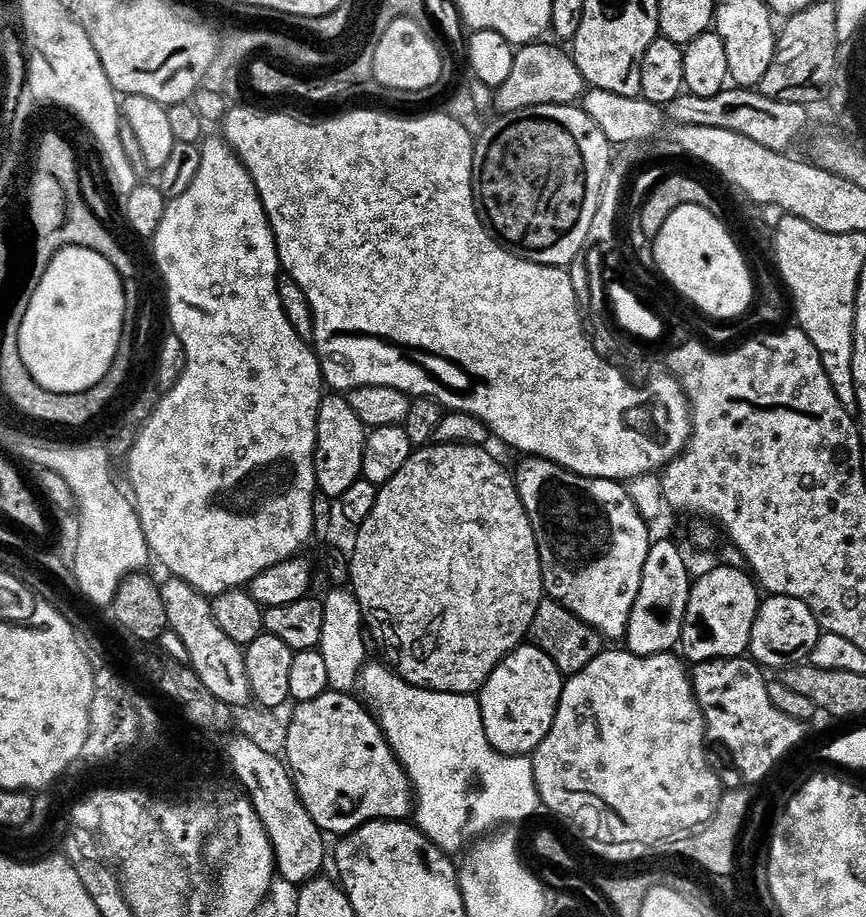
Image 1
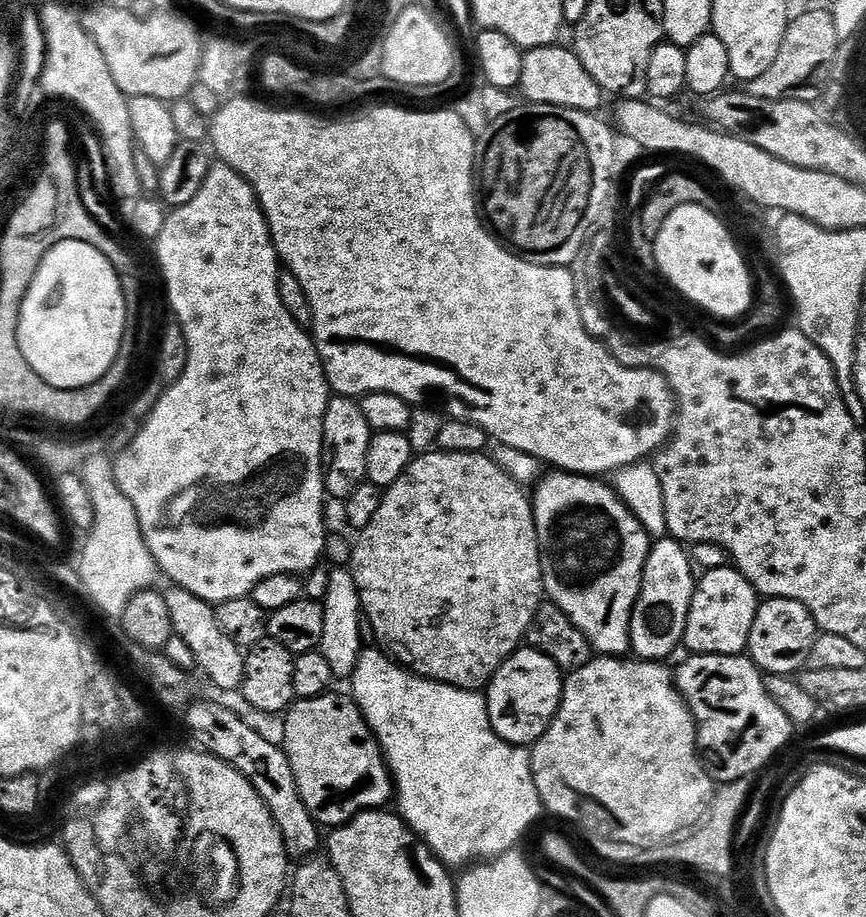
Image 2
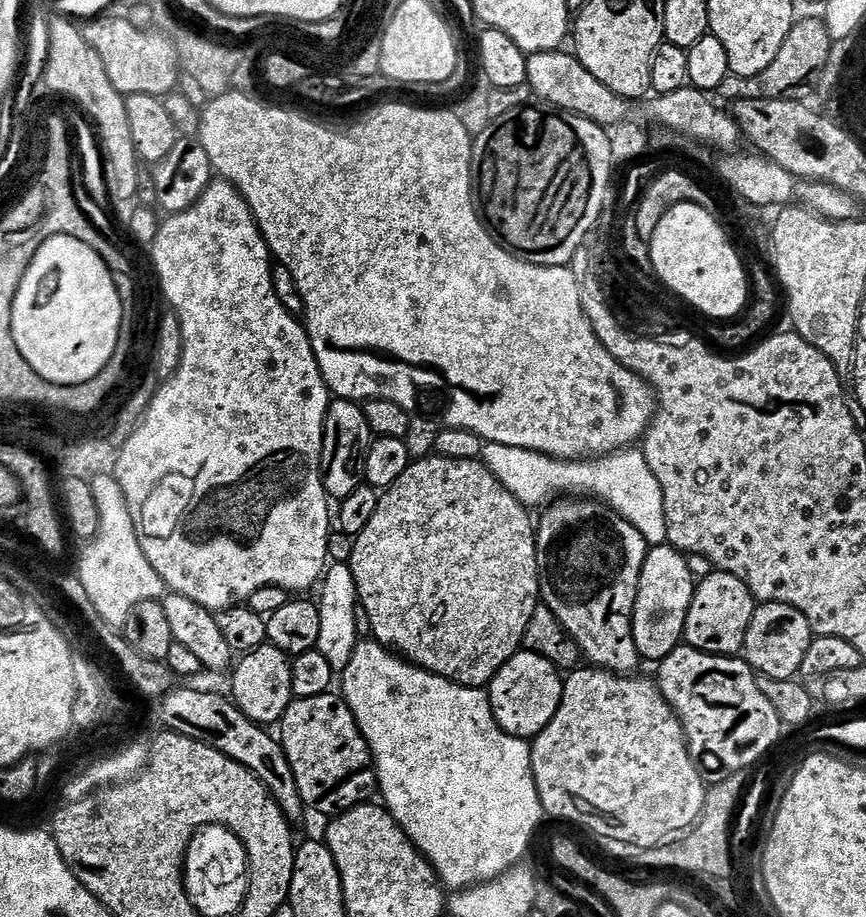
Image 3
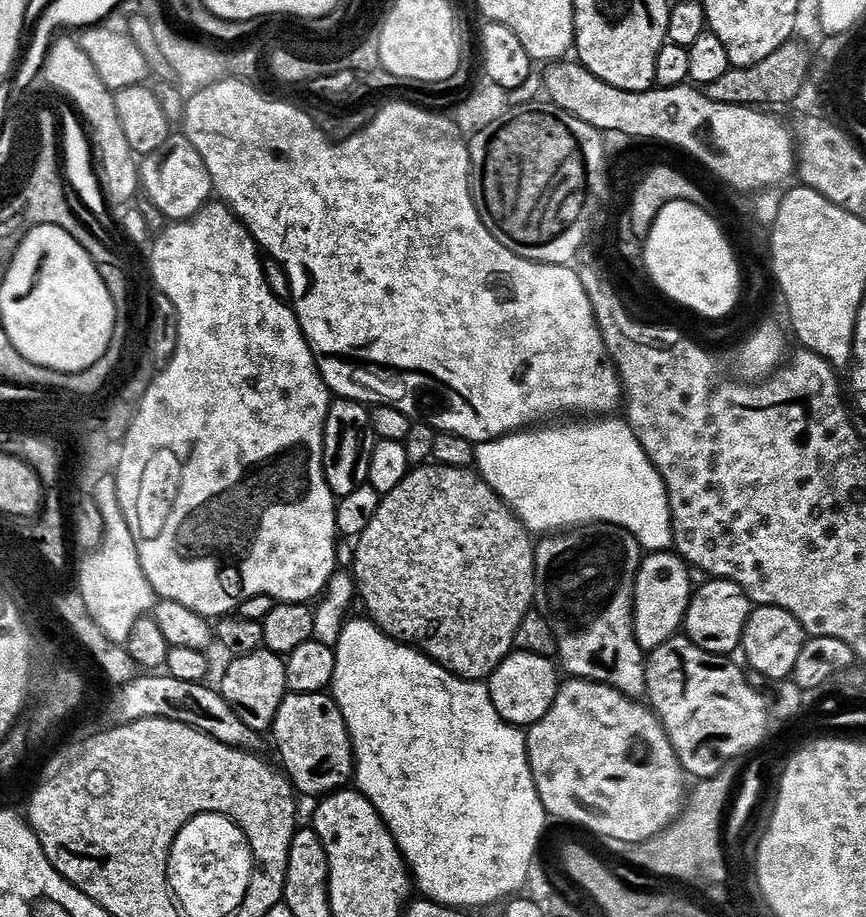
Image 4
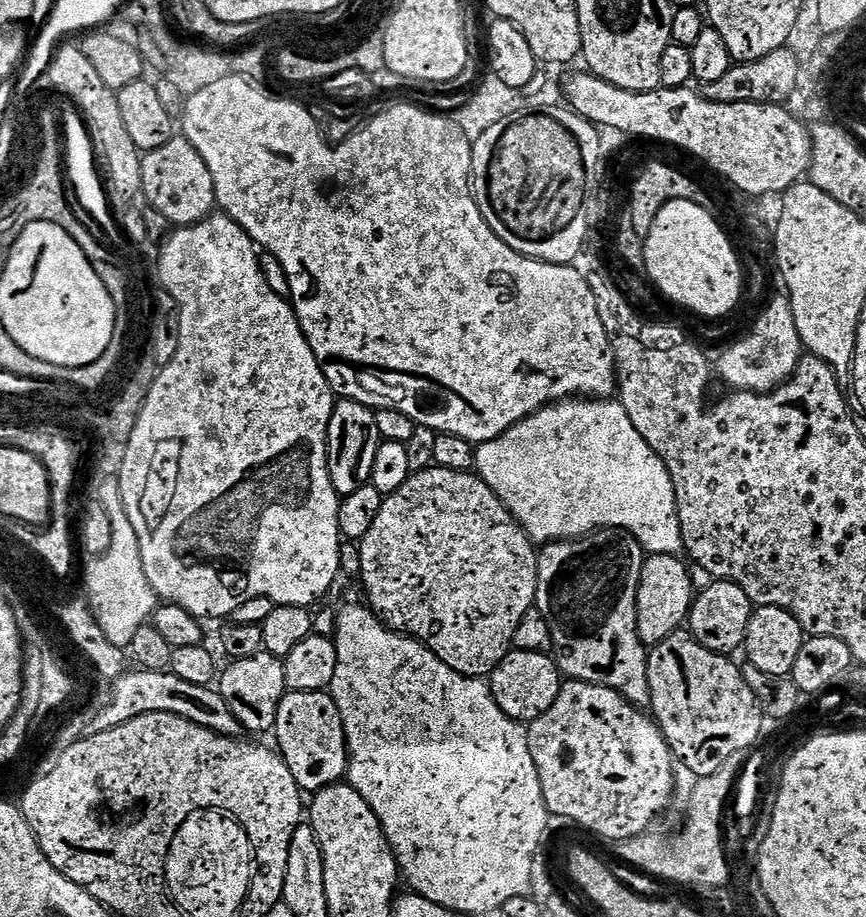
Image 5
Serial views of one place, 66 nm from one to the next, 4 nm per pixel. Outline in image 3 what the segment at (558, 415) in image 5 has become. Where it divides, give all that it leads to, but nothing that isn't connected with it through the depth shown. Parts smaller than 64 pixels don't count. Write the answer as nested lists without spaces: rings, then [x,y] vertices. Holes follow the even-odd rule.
[[[485,443],[482,462],[494,474],[494,478],[498,478],[498,482],[502,482],[502,486],[506,486],[506,490],[510,490],[510,494],[514,494],[514,498],[529,509],[539,509],[569,494],[576,498],[591,498],[626,518],[626,522],[630,522],[630,526],[634,526],[634,530],[638,530],[638,534],[642,534],[650,546],[667,541],[662,486],[658,486],[658,478],[654,478],[654,470],[650,470],[639,447],[629,446],[605,456],[556,460],[534,450]]]

